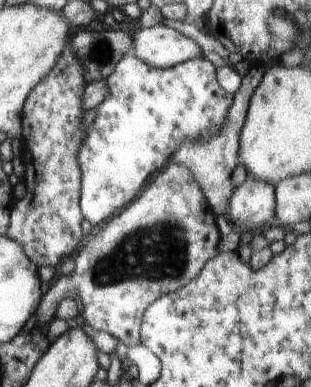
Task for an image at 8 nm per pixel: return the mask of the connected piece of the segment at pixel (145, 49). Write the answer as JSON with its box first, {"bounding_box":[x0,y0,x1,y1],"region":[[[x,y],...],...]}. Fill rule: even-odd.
{"bounding_box":[133,24,201,68],"region":[[[161,24],[139,28],[133,36],[135,56],[155,68],[177,66],[199,58],[199,52],[201,50],[192,38]]]}

